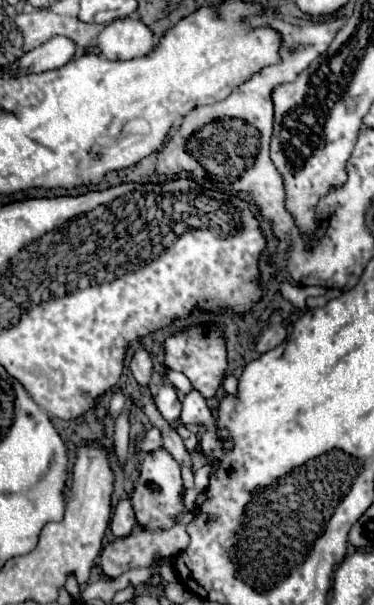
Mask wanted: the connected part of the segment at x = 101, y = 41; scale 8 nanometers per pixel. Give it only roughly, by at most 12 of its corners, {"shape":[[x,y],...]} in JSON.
{"shape":[[124,17],[104,27],[98,49],[110,61],[148,55],[152,29]]}

